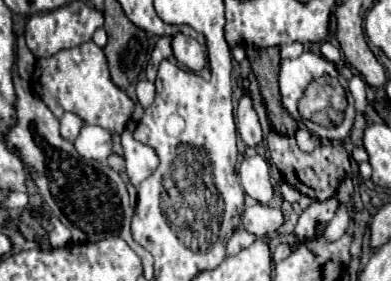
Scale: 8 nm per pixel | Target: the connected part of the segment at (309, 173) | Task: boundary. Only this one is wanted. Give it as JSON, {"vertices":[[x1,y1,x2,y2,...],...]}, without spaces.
{"vertices":[[273,127,269,129,267,135,267,147,271,153,273,163,277,165,277,169,281,171,285,183,289,183,291,187,299,189,303,195,309,195,315,201,327,201,335,195,339,183,345,179,345,175,351,171,351,159,349,153,345,151,345,147,341,143,321,144,311,153,305,153,297,147,295,139,289,135,281,135,277,133]]}

